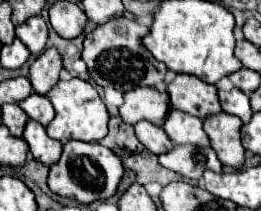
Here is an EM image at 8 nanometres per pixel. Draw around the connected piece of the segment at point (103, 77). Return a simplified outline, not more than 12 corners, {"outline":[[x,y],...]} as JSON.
{"outline":[[131,18],[97,26],[83,42],[89,76],[129,92],[163,74]]}

